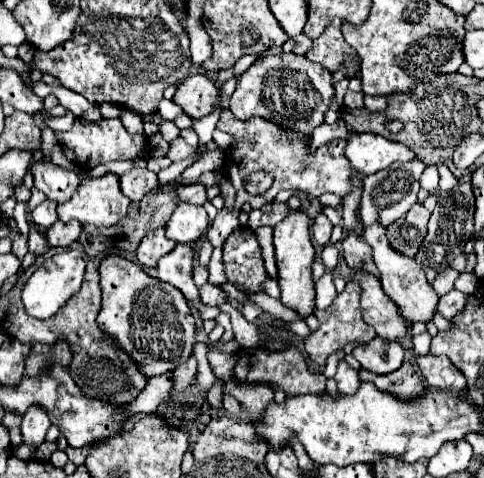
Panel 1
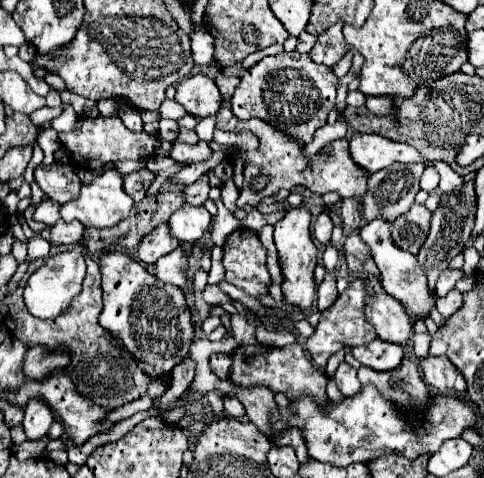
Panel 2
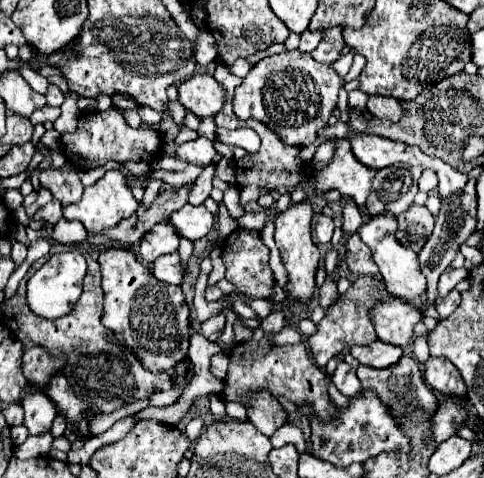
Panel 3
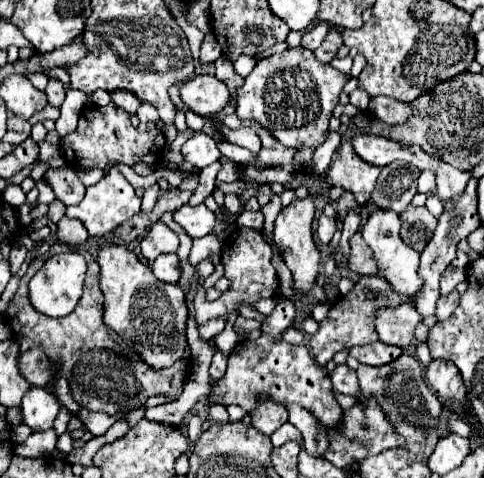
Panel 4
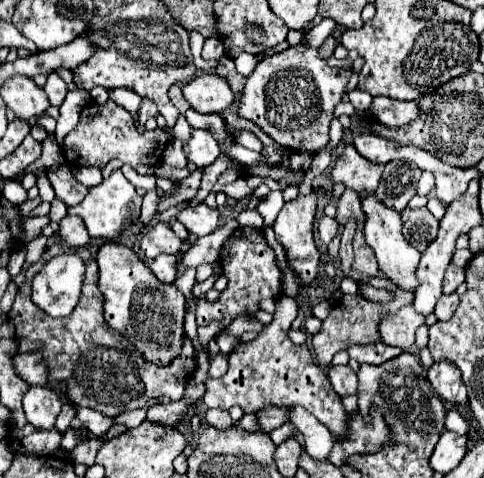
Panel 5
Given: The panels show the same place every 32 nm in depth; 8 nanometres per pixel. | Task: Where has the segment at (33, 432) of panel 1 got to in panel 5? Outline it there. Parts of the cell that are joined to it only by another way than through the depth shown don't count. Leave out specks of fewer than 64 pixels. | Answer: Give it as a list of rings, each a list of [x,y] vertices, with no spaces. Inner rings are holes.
[[[30,386],[30,390],[24,396],[26,420],[36,430],[54,428],[56,416],[60,414],[60,408],[62,408],[60,396],[48,386]]]

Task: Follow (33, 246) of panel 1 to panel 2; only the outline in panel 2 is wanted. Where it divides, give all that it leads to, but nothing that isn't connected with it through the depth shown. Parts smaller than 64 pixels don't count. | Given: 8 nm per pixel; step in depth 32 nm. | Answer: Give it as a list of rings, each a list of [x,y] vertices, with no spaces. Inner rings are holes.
[[[36,233],[32,238],[28,240],[27,252],[31,261],[38,258],[44,258],[49,255],[51,245],[45,240],[39,233]]]

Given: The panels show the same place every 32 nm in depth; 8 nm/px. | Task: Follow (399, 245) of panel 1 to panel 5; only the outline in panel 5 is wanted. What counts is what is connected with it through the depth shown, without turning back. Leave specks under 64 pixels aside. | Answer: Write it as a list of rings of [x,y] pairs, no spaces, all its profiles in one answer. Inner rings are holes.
[[[406,208],[402,212],[402,232],[404,238],[418,250],[424,252],[424,248],[436,238],[438,232],[438,220],[430,214],[428,208]]]

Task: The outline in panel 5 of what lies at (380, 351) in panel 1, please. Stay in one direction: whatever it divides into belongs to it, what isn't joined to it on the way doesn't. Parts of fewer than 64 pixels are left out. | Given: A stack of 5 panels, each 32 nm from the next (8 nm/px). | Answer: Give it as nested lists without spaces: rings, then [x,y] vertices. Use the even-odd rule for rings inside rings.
[[[376,342],[376,344],[368,344],[368,346],[352,346],[352,348],[348,348],[348,354],[350,354],[350,358],[356,358],[360,364],[378,366],[378,364],[384,364],[384,362],[396,358],[398,354],[402,354],[402,350]]]

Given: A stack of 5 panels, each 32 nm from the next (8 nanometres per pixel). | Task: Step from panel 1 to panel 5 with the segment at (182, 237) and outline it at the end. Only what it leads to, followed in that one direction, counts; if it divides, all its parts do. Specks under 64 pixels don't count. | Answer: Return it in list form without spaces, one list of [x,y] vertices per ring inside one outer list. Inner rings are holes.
[[[204,202],[198,204],[198,206],[186,206],[184,210],[180,210],[176,214],[176,220],[184,224],[184,228],[194,234],[194,236],[206,236],[210,232],[214,232],[218,228],[218,222],[220,222],[220,214],[218,210],[212,210],[208,208]]]

